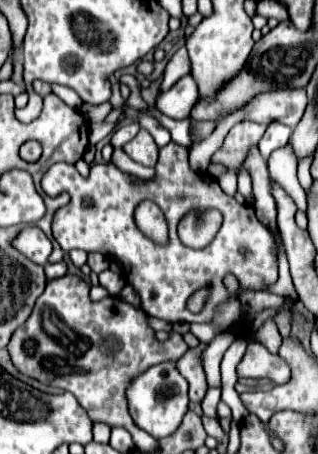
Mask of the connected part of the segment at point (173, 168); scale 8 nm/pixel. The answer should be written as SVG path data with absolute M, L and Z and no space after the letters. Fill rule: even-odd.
M168 143L166 147L162 147L156 175L152 179L140 179L136 175L122 173L112 163L92 165L90 175L82 177L74 165L56 163L46 171L42 187L48 195L58 195L62 191L70 193L70 203L60 207L52 219L54 239L60 243L60 247L66 253L72 249L84 249L100 251L102 255L120 259L126 283L132 285L140 295L140 307L156 319L164 319L168 323L208 323L212 321L218 303L228 297L222 283L228 271L234 273L240 279L240 287L246 289L264 289L264 285L272 283L278 275L274 239L270 237L270 231L256 219L254 207L236 203L234 197L228 197L220 189L214 177L202 171L192 171L188 165L188 149L182 145ZM84 197L90 197L94 201L94 207L84 207ZM144 199L154 201L164 211L170 227L168 245L156 245L136 227L134 209ZM206 209L218 209L222 213L220 231L206 249L194 251L184 247L178 239L176 225L188 212ZM242 249L246 249L244 255L240 253ZM200 289L208 289L210 295L202 311L192 313L188 311L186 303Z

